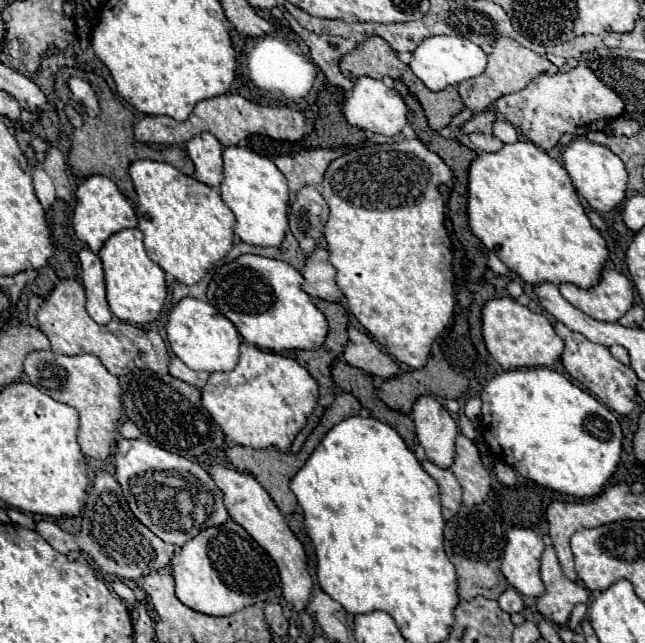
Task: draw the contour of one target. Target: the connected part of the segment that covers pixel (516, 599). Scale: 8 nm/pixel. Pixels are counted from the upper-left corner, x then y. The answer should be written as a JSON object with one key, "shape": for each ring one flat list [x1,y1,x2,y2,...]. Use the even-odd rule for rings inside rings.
{"shape":[[513,588,505,590,505,592,499,596,497,602,499,602,499,606,501,606,507,614,515,614,515,612,523,610,523,600,521,600,521,596,517,594,517,590,513,590]]}

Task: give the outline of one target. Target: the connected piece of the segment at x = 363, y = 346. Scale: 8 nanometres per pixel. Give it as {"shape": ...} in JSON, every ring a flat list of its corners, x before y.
{"shape":[[349,328,349,342,343,352,343,360,355,368,361,368,367,374,391,378,399,372,399,364,385,354,367,334,357,328]]}

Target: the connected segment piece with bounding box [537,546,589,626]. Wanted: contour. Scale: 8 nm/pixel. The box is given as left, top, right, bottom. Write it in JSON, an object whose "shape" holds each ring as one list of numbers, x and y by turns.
{"shape":[[547,546,543,550,541,580,545,586,545,594,537,598,537,610,557,626,563,626,569,620,571,610,577,602,589,602,589,592,563,574,553,546]]}

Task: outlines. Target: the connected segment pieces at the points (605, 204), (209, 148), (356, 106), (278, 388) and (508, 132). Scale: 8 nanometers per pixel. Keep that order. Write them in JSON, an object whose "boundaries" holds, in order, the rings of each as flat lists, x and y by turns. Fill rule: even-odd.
{"boundaries":[[[575,138,563,150,563,166,565,166,567,174,571,176,571,182,577,190,577,194,583,196,591,204,593,210,609,212,625,198,627,170,623,166,623,162,607,146,593,144,585,138]],[[209,132,197,134,187,142,187,154,195,164,195,178,207,186,219,186,223,180,223,160,221,144]],[[361,76,355,80,351,94,343,100,343,116,351,126,357,126,361,130,377,132,383,136,395,136,407,124,407,106,397,90,387,88,381,80]],[[241,342,241,356,231,372,213,372,201,392,201,406,213,416,215,424,225,432,227,438,249,448,277,448,289,450,295,434,307,424,319,396,319,386,311,374,293,358,261,350,253,344]],[[495,120,493,122,493,134,503,142,517,142,517,130,507,120]]]}

